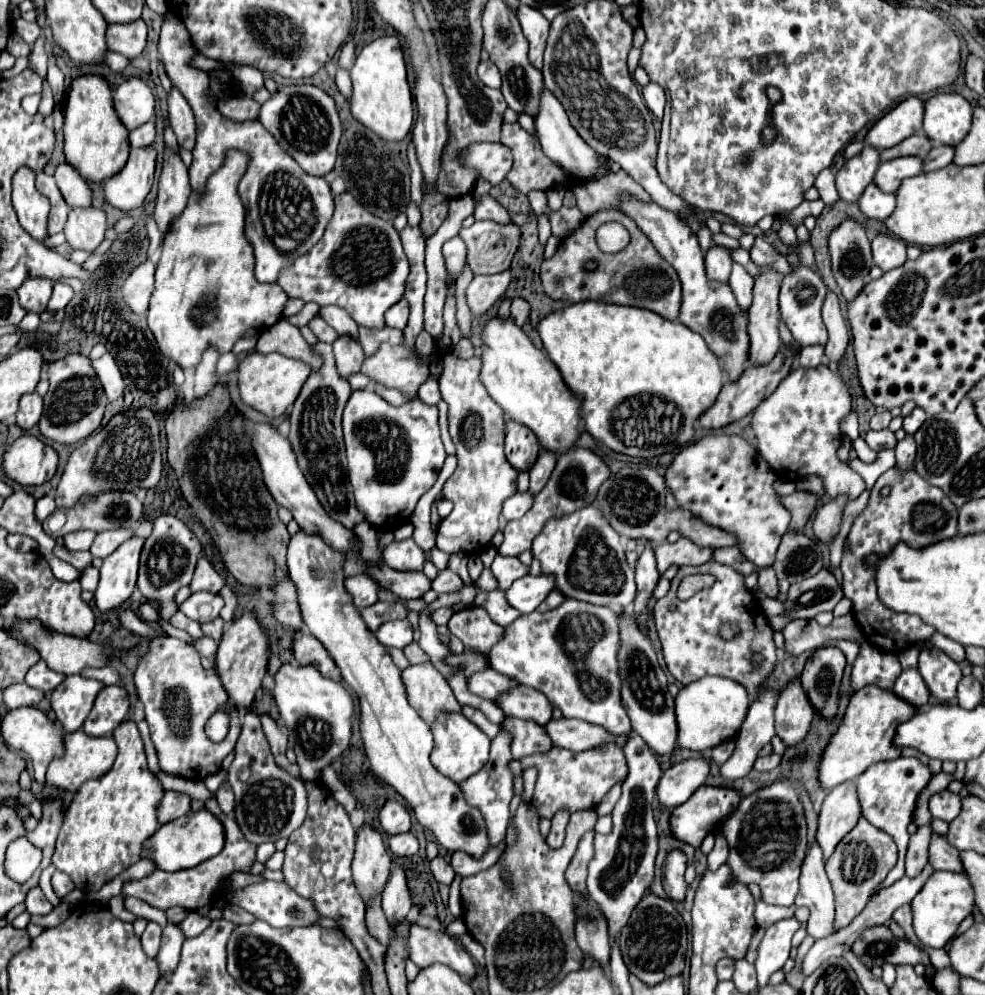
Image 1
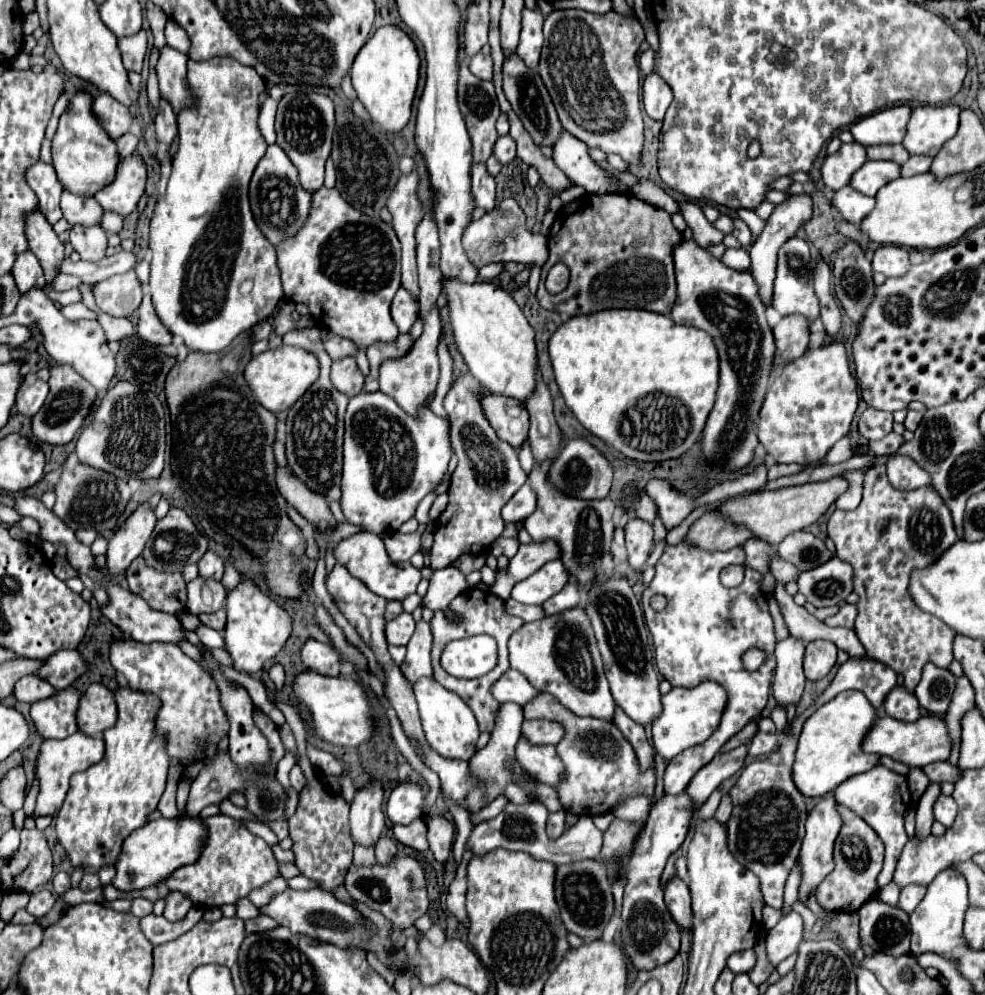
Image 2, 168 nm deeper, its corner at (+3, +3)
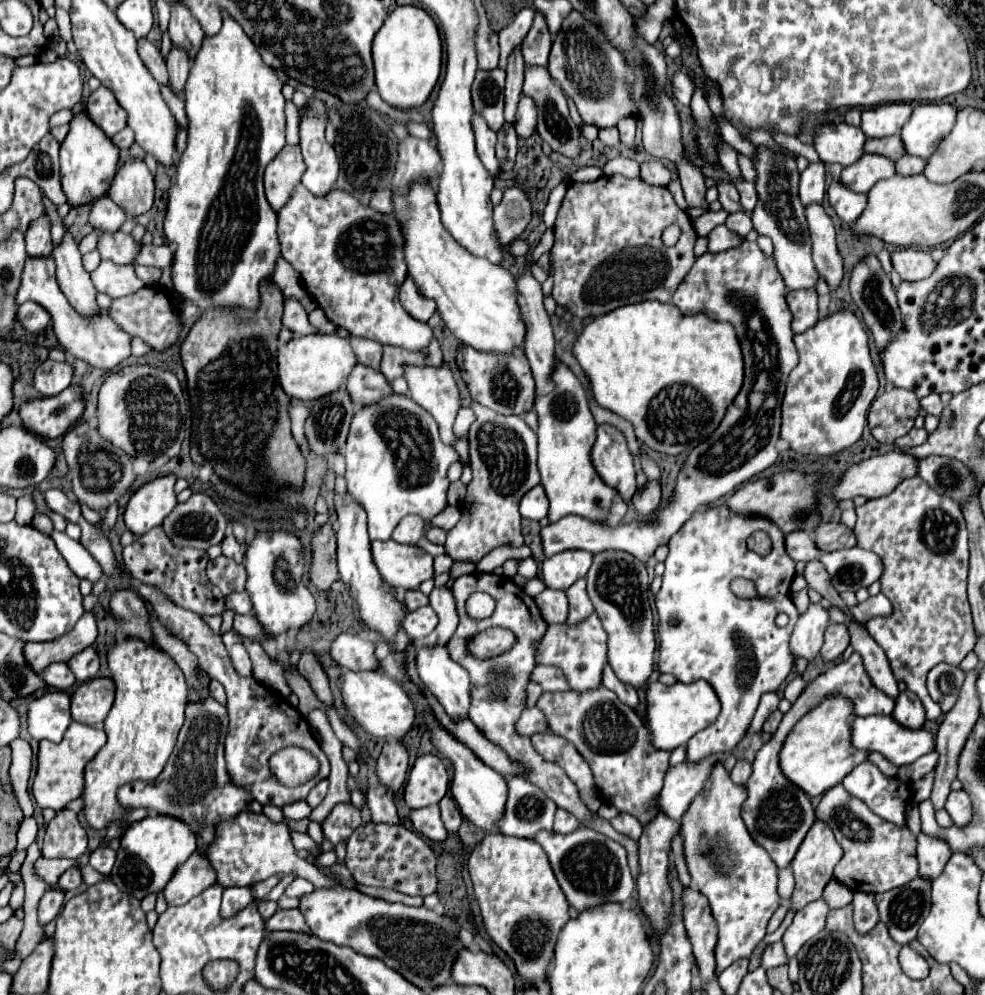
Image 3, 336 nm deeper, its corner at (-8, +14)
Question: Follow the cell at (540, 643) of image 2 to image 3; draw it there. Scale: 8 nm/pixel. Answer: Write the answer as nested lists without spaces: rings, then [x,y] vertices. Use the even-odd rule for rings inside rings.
[[[591,614],[579,626],[567,624],[551,624],[537,648],[537,664],[553,664],[563,668],[569,684],[577,692],[585,692],[601,686],[601,672],[607,660],[607,632],[597,614]]]

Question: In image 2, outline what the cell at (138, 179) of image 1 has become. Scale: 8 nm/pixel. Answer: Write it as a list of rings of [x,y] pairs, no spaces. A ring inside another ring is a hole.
[[[134,153],[118,163],[114,181],[100,189],[94,197],[104,209],[116,211],[118,215],[126,217],[136,209],[140,197],[144,195],[144,187],[146,187],[146,165],[144,159],[138,153]]]

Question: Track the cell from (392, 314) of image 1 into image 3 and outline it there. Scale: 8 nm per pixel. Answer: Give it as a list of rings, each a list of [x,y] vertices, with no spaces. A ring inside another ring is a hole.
[[[405,278],[405,282],[399,288],[399,302],[419,322],[427,322],[435,314],[435,302],[423,298],[417,292],[413,280],[409,280],[409,278]]]

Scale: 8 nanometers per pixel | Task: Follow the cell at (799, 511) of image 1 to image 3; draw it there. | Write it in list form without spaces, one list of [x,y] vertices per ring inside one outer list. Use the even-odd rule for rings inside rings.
[[[901,450],[873,456],[847,470],[845,478],[835,490],[835,498],[845,500],[855,496],[865,496],[865,498],[887,496],[887,492],[899,486],[899,480],[917,476],[919,470],[917,462],[919,458]]]

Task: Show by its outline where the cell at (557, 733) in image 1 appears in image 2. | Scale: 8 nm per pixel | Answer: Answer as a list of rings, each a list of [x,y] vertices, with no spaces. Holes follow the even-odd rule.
[[[526,721],[522,725],[522,733],[532,743],[544,743],[544,745],[558,745],[564,735],[564,725],[556,721]]]

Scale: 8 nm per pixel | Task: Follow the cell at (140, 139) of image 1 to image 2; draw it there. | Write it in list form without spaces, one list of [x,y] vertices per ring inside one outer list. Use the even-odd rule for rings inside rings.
[[[126,133],[126,135],[122,135],[120,139],[116,139],[116,145],[118,145],[118,153],[120,153],[120,157],[126,157],[126,155],[132,155],[134,151],[136,151],[136,147],[138,147],[138,137],[134,135],[134,133]]]

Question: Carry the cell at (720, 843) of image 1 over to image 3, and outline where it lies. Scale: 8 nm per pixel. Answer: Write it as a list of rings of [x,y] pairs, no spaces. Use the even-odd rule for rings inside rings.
[[[737,760],[735,768],[731,770],[731,778],[733,778],[733,782],[737,782],[737,784],[745,784],[745,782],[749,780],[749,776],[751,776],[751,762],[747,762],[747,760]]]

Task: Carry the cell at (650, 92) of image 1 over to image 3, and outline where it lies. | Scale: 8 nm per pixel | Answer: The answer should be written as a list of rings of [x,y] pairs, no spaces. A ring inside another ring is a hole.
[[[677,72],[673,82],[671,82],[671,90],[673,90],[673,96],[675,96],[675,100],[679,104],[689,106],[691,104],[691,96],[695,92],[695,84],[691,82],[691,78],[685,72]]]

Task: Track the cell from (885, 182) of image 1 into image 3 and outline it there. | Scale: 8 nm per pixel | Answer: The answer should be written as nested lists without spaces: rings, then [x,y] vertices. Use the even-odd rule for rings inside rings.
[[[863,154],[855,164],[841,170],[839,180],[847,184],[853,192],[867,194],[871,186],[883,178],[891,178],[895,174],[895,166],[889,158],[877,154]]]

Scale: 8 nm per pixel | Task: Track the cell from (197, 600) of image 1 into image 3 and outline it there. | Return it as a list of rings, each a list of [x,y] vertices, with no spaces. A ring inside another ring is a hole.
[[[219,556],[209,562],[209,578],[213,584],[221,588],[223,594],[241,592],[245,590],[245,582],[247,582],[243,564],[237,564],[235,560],[225,556]]]

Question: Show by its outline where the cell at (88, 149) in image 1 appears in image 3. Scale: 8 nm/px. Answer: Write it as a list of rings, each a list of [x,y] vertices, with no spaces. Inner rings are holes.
[[[79,112],[71,120],[71,130],[61,144],[61,186],[67,196],[67,202],[77,208],[91,204],[91,200],[97,200],[99,196],[105,196],[115,172],[117,172],[117,160],[119,150],[113,146],[113,142],[91,124],[91,120],[85,116],[85,112]]]

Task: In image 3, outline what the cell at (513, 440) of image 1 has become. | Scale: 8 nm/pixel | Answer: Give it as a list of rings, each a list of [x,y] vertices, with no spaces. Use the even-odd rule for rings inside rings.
[[[459,344],[455,360],[461,370],[461,378],[467,384],[469,394],[475,402],[495,410],[497,414],[521,416],[523,412],[533,408],[535,380],[523,350],[517,348],[515,352],[511,352],[511,356],[495,356],[493,352],[475,352],[475,348],[467,344]]]

